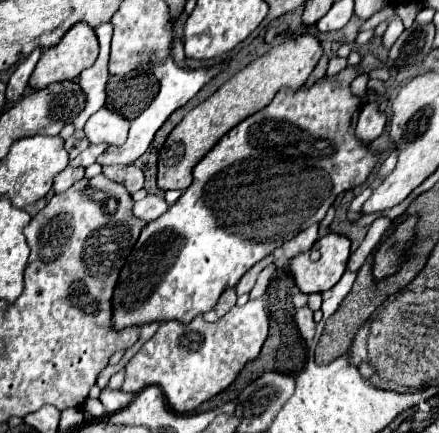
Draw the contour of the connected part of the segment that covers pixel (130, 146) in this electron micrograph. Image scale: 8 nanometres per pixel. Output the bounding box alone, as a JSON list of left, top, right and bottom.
[97,58,223,166]

